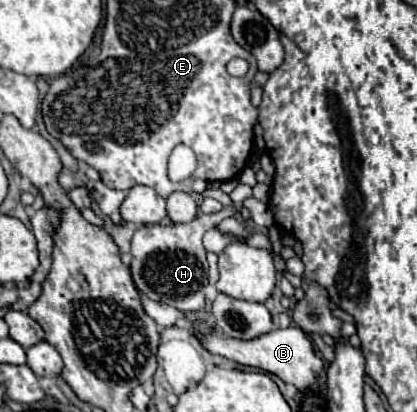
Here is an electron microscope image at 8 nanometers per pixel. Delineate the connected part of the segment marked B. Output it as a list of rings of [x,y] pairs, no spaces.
[[[288,326],[284,330],[272,330],[264,336],[248,340],[248,342],[234,340],[234,338],[226,340],[218,332],[216,334],[204,334],[202,344],[212,354],[220,354],[220,356],[224,356],[228,360],[234,360],[238,364],[270,372],[270,374],[278,376],[282,382],[294,384],[298,390],[308,390],[312,384],[316,384],[318,374],[324,370],[324,360],[318,358],[312,352],[312,342],[310,342],[308,334],[304,330],[300,330],[298,326]]]

